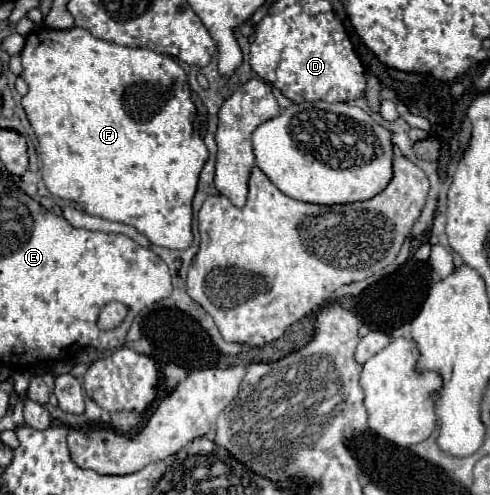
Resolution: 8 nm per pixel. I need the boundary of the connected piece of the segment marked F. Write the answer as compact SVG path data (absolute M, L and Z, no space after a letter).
M45 26L31 30L27 34L27 42L21 52L21 62L23 62L21 76L29 86L29 92L21 98L21 104L25 108L27 120L31 122L31 128L35 130L37 140L39 140L41 162L43 162L43 180L45 180L47 190L57 198L77 202L81 206L81 210L85 210L91 216L99 216L99 218L105 218L111 222L123 222L123 224L133 226L137 232L145 234L151 240L151 244L155 244L155 246L165 246L171 250L187 250L193 244L191 202L197 192L199 175L207 162L209 152L199 133L199 122L193 121L195 104L191 102L189 92L187 92L187 100L185 100L185 82L187 82L185 70L173 58L169 58L165 54L153 52L149 48L129 48L129 46L105 42L105 40L93 38L89 30L83 30L79 26L73 26L69 30L51 30Z

